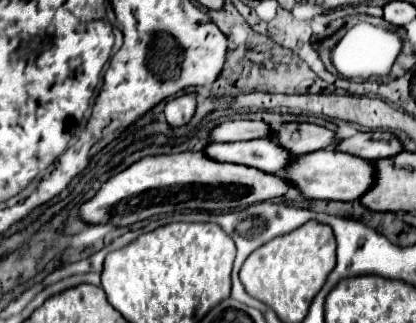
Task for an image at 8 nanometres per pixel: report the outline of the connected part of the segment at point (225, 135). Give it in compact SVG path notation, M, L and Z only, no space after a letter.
M233 120L223 122L217 126L211 134L215 142L235 142L235 140L255 140L255 138L271 138L275 134L275 128L265 122L253 122L253 120Z

